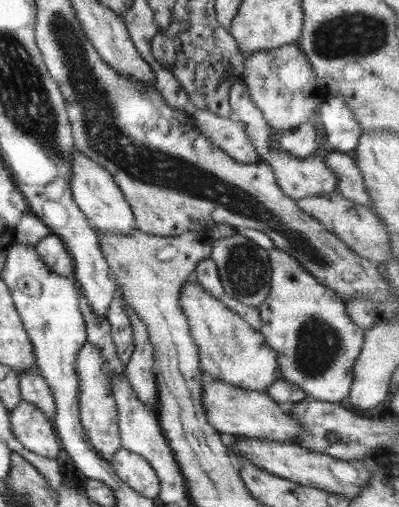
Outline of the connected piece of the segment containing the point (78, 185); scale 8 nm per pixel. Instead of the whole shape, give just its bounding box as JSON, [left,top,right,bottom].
[71,150,138,235]

